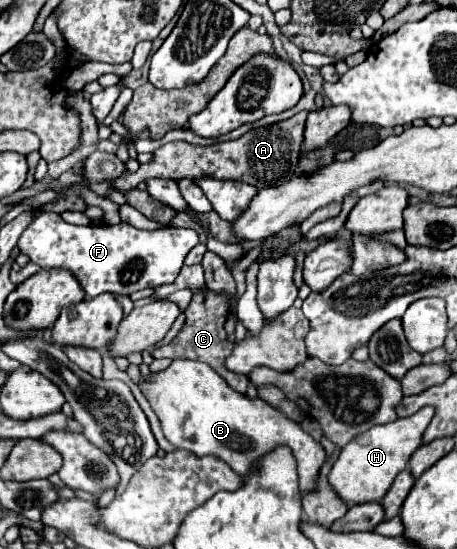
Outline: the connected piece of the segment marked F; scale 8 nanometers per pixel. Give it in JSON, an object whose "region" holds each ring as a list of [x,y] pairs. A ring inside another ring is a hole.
{"region":[[[40,214],[36,220],[32,220],[30,228],[26,228],[18,240],[18,250],[26,254],[32,262],[36,262],[40,268],[68,268],[84,288],[84,292],[94,298],[102,292],[112,292],[120,296],[130,296],[132,292],[144,290],[144,288],[158,288],[162,284],[170,284],[176,280],[182,262],[186,254],[198,244],[198,234],[194,230],[186,228],[170,228],[166,226],[164,230],[138,230],[130,228],[130,224],[120,222],[118,226],[110,224],[90,224],[90,226],[72,226],[66,224],[58,214]]]}

